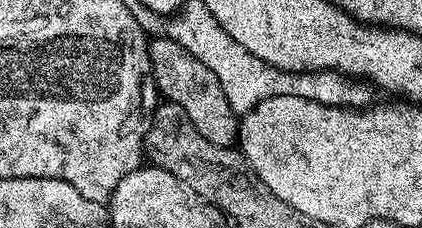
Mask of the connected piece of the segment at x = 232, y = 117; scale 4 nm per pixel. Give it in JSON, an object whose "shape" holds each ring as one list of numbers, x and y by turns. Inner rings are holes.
{"shape":[[162,35,152,36,147,47,149,73,155,77,155,85,164,93,166,100,172,105,181,107,185,115,189,115,189,123,201,131,209,143,218,149,230,149,236,144,239,136,240,118,229,105,217,76,205,67,204,63,195,59,185,47]]}

